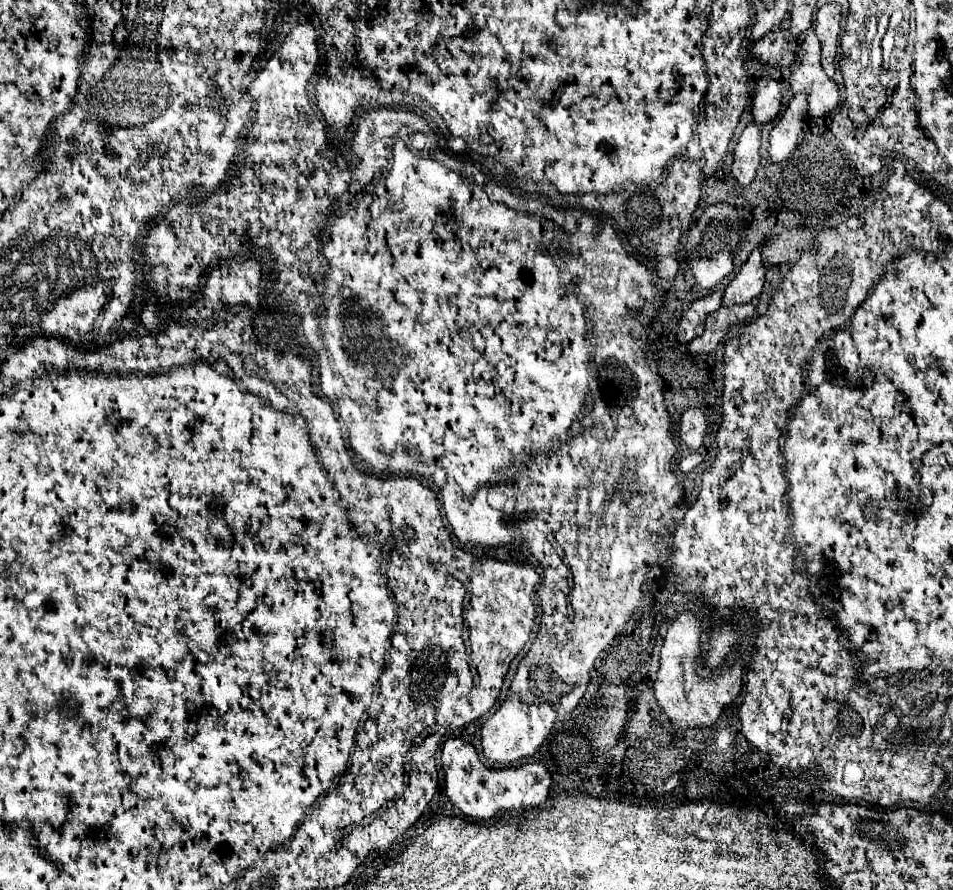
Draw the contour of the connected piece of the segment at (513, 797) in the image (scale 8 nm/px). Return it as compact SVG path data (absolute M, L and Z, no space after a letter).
M462 738L444 742L442 770L444 770L446 794L450 802L456 808L460 808L466 816L476 820L488 820L498 812L540 806L548 798L548 790L552 786L552 776L548 768L542 766L540 762L526 762L526 764L508 766L508 768L486 768L480 762L474 746L470 746Z

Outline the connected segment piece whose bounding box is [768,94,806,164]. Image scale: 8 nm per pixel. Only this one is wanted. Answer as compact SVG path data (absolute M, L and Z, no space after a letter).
M796 94L790 98L788 108L784 110L784 114L770 132L768 162L778 164L788 158L788 154L796 148L804 118L806 118L806 94Z

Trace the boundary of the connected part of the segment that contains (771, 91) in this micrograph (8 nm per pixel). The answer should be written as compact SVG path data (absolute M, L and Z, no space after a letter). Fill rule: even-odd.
M768 76L760 78L756 82L756 90L752 98L754 122L758 124L772 122L780 112L780 104L782 104L782 82L776 82Z

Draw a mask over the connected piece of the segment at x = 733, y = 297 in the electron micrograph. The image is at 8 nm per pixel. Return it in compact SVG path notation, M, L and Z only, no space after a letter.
M756 248L746 264L740 268L740 272L734 276L734 280L724 290L722 306L734 306L734 304L746 304L760 296L764 286L764 266L762 266L762 254Z

